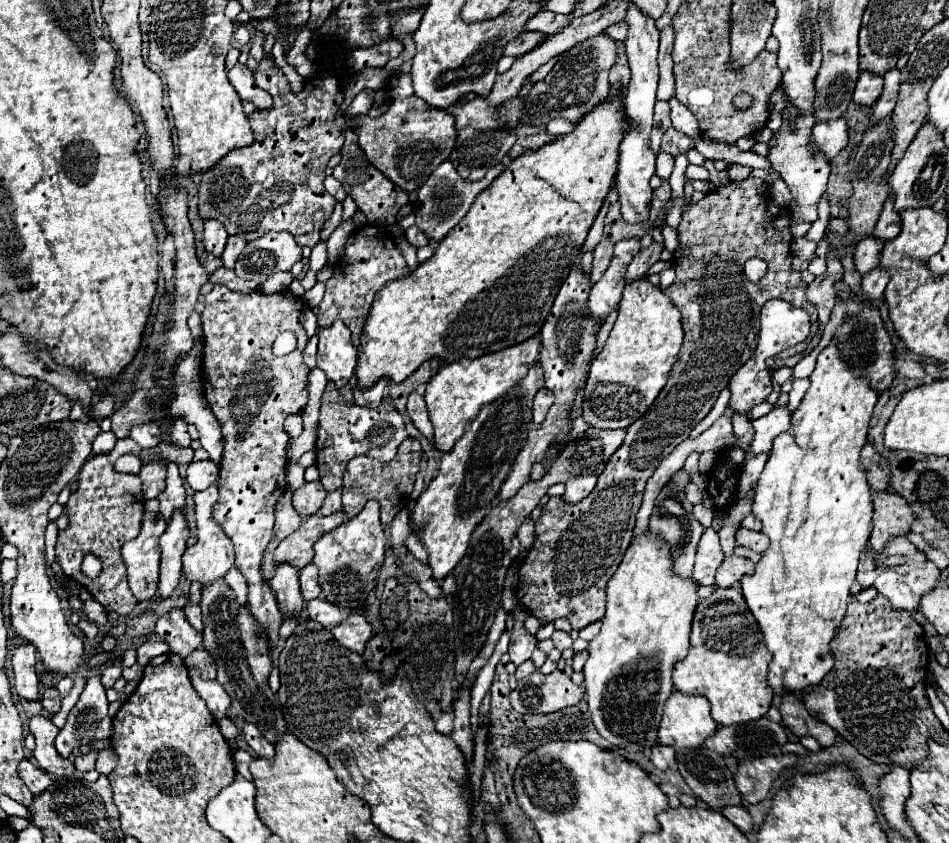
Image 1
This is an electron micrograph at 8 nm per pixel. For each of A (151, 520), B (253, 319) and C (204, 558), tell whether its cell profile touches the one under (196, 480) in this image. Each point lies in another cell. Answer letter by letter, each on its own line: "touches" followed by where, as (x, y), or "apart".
A: apart
B: touches (218, 473)
C: touches (206, 487)

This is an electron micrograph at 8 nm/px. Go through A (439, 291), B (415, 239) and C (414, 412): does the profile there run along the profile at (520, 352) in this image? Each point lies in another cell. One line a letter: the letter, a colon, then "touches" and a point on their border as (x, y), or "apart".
A: touches (491, 352)
B: apart
C: touches (429, 419)

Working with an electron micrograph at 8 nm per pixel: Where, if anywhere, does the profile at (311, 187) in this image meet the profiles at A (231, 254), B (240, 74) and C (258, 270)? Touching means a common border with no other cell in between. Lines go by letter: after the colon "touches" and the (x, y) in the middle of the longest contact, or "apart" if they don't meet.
A: touches (238, 236)
B: touches (265, 91)
C: touches (278, 230)

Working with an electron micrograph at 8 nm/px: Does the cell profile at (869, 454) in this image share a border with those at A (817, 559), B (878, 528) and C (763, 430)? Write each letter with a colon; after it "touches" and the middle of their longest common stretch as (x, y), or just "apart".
A: touches (863, 468)
B: touches (880, 490)
C: apart

